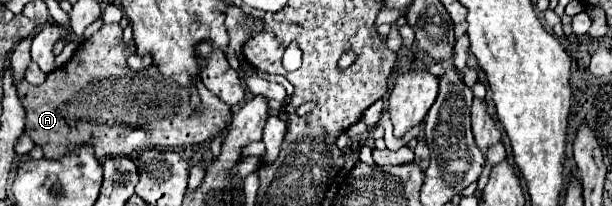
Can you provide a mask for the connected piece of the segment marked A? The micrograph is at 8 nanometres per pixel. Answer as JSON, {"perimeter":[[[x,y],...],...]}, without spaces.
{"perimeter":[[[103,25],[97,33],[93,33],[89,39],[85,39],[75,55],[69,59],[67,65],[51,71],[41,85],[31,85],[25,79],[17,85],[17,91],[21,93],[21,103],[25,103],[27,109],[27,125],[25,133],[33,139],[37,147],[43,149],[43,155],[47,159],[59,159],[67,151],[71,151],[75,145],[89,141],[95,147],[95,157],[105,159],[113,155],[131,155],[139,149],[147,147],[183,147],[183,145],[195,145],[203,143],[207,139],[213,139],[217,135],[225,135],[229,121],[231,121],[231,107],[223,103],[217,95],[213,95],[199,79],[193,79],[193,85],[199,91],[201,105],[193,109],[189,105],[191,93],[181,87],[177,81],[167,79],[159,73],[155,65],[143,71],[131,71],[125,63],[125,59],[135,53],[135,43],[123,41],[123,29],[113,25]]]}

